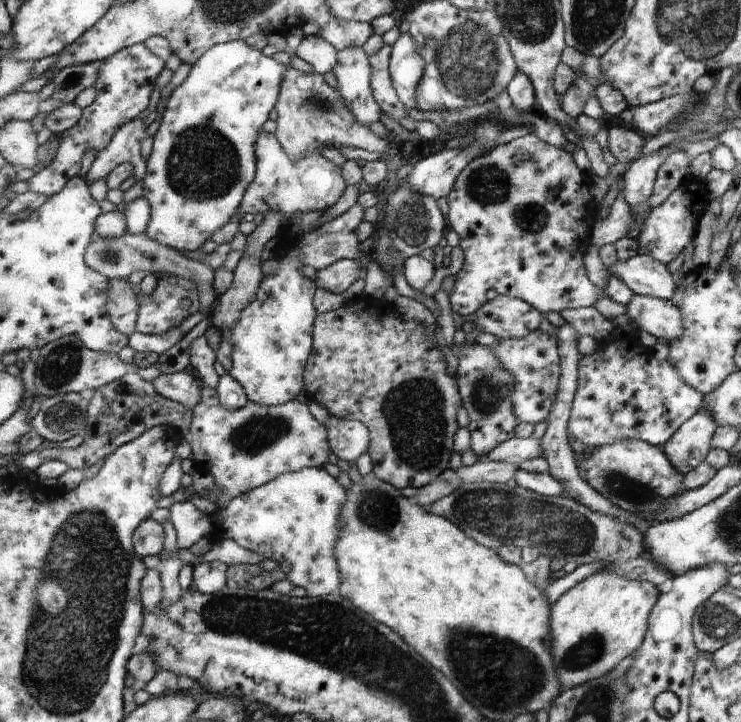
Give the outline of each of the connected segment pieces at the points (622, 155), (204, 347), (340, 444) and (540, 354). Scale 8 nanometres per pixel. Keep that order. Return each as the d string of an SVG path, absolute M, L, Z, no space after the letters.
M618 126L609 129L609 150L618 162L634 161L640 156L645 140L638 131Z
M203 336L196 338L190 346L190 365L196 369L208 389L215 390L220 378L216 372L217 352L214 351Z
M330 416L330 422L325 424L329 430L329 442L333 446L334 454L346 462L354 463L365 454L369 448L369 431L362 422L351 419L340 419Z
M539 329L520 339L505 339L498 344L490 346L490 348L497 354L497 358L501 362L502 367L513 376L511 403L513 404L513 410L517 418L521 422L534 425L546 420L552 410L553 403L556 401L557 394L560 392L560 344L557 342L556 334L550 336Z

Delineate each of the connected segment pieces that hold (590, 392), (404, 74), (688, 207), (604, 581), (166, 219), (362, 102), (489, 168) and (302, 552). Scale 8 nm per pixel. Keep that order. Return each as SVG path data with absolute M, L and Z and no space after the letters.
M636 333L616 334L611 341L599 344L596 352L582 356L578 364L577 390L567 425L567 434L588 447L614 445L618 441L639 439L651 446L666 446L674 434L705 406L705 396L690 387L676 367L668 360L656 360L640 342L634 342Z
M407 33L401 34L392 47L392 60L389 62L393 86L407 108L415 108L417 87L426 72L425 62L416 50L414 40Z
M687 178L681 186L678 186L669 198L658 207L652 207L645 216L638 239L638 254L650 256L661 264L668 265L670 260L676 259L678 254L684 252L684 248L692 242L696 234L696 222L702 216L702 212L709 206L707 180Z
M597 571L563 596L551 608L551 651L561 690L572 689L610 673L645 641L649 618L660 598L657 586L634 581L613 571Z
M244 41L219 43L192 66L192 70L190 70L186 80L175 89L175 92L170 94L165 111L156 125L157 132L153 137L154 148L150 158L147 160L148 166L146 166L146 176L143 178L144 185L142 190L142 197L148 199L152 206L151 220L148 229L145 231L148 237L172 249L196 251L202 248L204 243L212 240L213 234L236 215L242 201L242 194L248 189L252 180L255 180L257 170L255 143L258 134L263 130L263 124L270 119L271 110L276 108L279 94L281 93L281 86L284 80L289 77L288 68L290 68L290 64L283 65L278 63L273 57L266 57L261 51L250 48Z
M351 47L338 51L333 71L338 83L337 90L355 117L366 125L379 121L381 109L372 96L372 68L363 48Z
M530 133L522 138L516 138L516 140L508 142L508 144L499 145L494 149L488 150L488 152L471 161L466 166L466 169L458 174L456 185L446 196L448 206L450 207L446 217L448 227L454 229L460 237L459 246L462 248L462 252L464 252L464 266L462 266L460 272L455 276L454 292L449 295L452 311L461 316L477 313L487 302L486 293L490 289L496 290L499 296L521 299L523 302L536 307L544 315L547 312L562 313L564 309L594 307L599 302L599 299L603 296L603 290L596 283L588 280L589 276L586 276L584 266L582 266L584 252L587 252L588 242L591 242L591 240L582 240L582 238L588 236L588 232L591 232L591 226L594 220L593 210L596 202L589 192L591 187L589 176L586 172L582 171L576 160L579 159L575 158L575 154L570 154L570 150L564 150L562 146L554 146L554 142L546 142L546 138L538 138L537 133Z
M313 467L310 469L303 469L299 472L282 474L280 477L274 478L274 481L268 482L266 485L260 486L256 489L250 490L250 493L242 494L240 497L235 497L230 503L224 507L218 506L216 513L203 514L193 503L186 501L176 501L170 506L170 520L176 529L178 537L178 547L180 549L188 549L197 542L202 542L202 538L209 538L212 543L221 542L224 538L233 539L236 543L244 546L248 551L261 555L264 559L273 559L280 564L280 571L284 572L285 579L287 579L294 587L302 587L310 597L329 596L338 593L341 586L341 579L339 576L337 559L334 555L334 548L338 543L339 532L342 533L341 528L341 511L346 503L346 490L342 488L342 484L338 480L334 480L324 467Z

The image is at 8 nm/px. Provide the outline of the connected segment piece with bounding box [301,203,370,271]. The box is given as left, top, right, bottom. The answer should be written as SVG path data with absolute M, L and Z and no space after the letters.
M356 203L342 216L309 233L301 243L301 255L306 265L320 271L343 259L359 259L364 263L370 255L359 250L357 236L364 212L364 206Z

